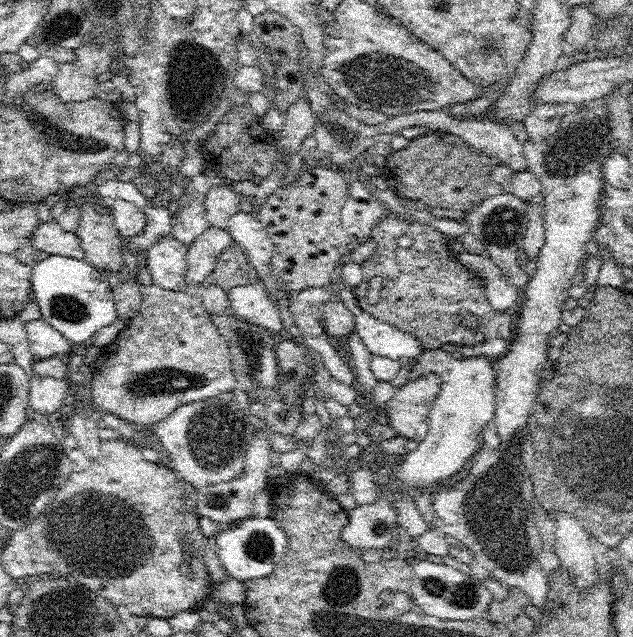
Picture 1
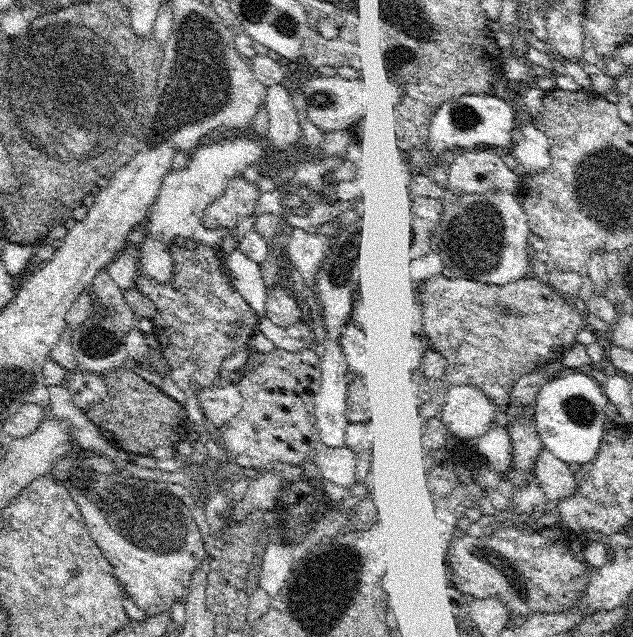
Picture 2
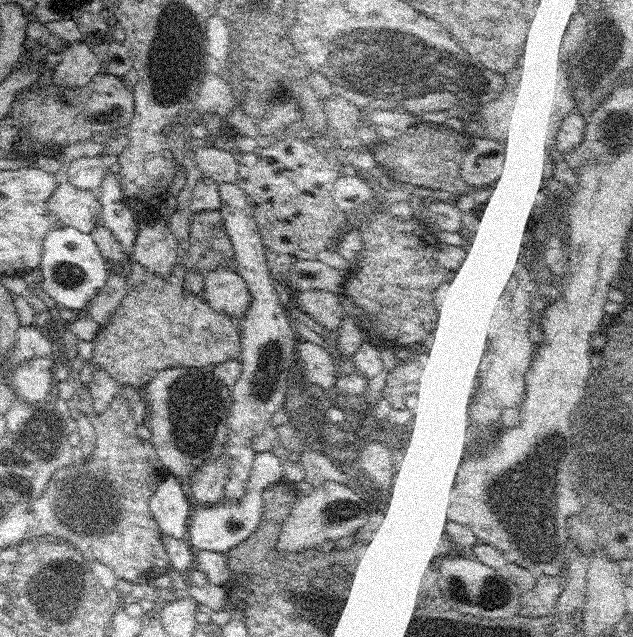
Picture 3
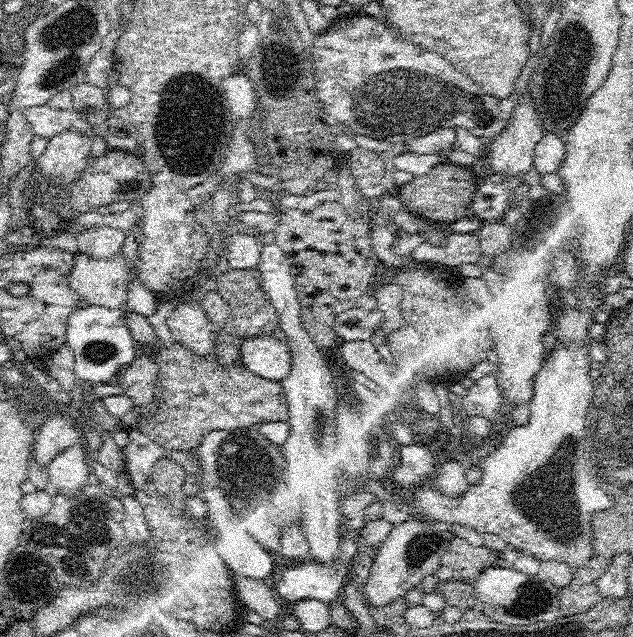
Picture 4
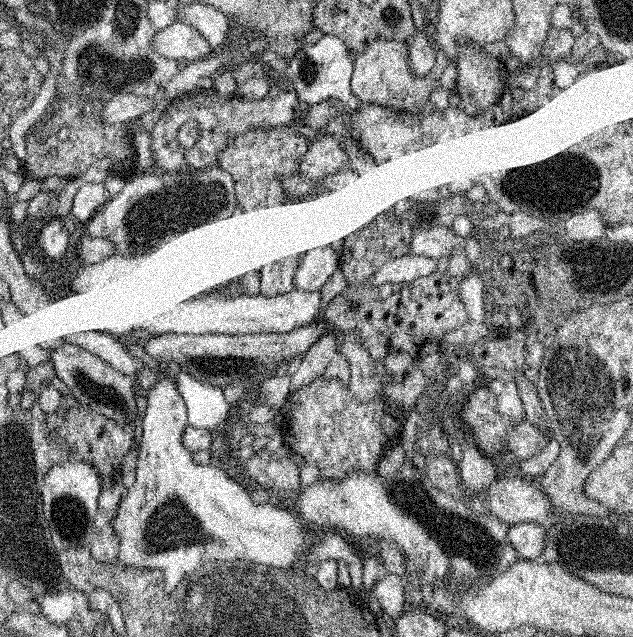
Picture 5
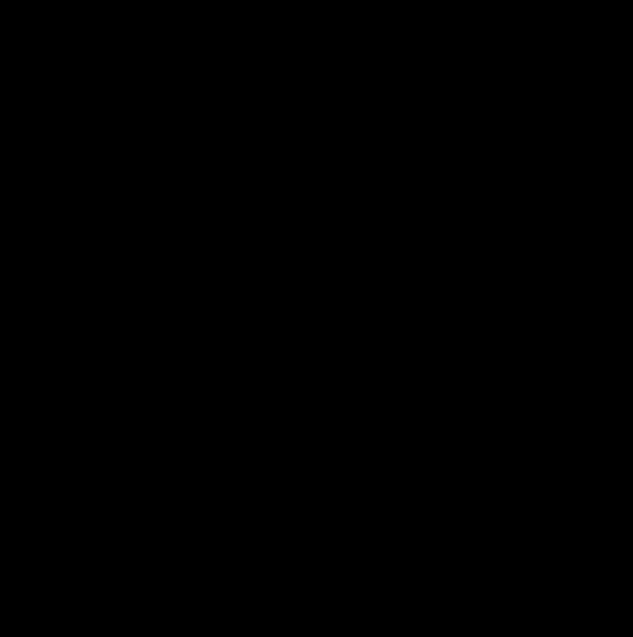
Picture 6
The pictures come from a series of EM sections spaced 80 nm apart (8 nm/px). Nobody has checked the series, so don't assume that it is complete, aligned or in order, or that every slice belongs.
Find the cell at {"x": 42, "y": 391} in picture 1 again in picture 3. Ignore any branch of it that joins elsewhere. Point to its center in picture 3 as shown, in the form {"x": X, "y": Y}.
{"x": 33, "y": 382}

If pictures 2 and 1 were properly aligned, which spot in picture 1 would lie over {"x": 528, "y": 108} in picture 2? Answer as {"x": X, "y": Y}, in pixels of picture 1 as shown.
{"x": 211, "y": 580}

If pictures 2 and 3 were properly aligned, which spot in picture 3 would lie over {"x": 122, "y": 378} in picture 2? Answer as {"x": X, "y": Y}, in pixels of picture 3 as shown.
{"x": 458, "y": 186}

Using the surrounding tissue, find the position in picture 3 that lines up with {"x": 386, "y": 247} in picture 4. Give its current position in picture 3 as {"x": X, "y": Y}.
{"x": 356, "y": 202}

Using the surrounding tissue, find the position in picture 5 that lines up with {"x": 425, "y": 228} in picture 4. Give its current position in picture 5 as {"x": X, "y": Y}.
{"x": 449, "y": 408}

